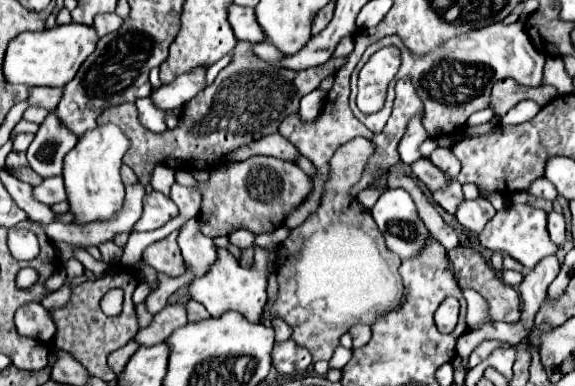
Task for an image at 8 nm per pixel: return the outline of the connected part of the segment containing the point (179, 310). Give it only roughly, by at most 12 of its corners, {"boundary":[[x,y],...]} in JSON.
{"boundary":[[167,304],[135,340],[141,346],[165,342],[187,324],[185,304]]}

